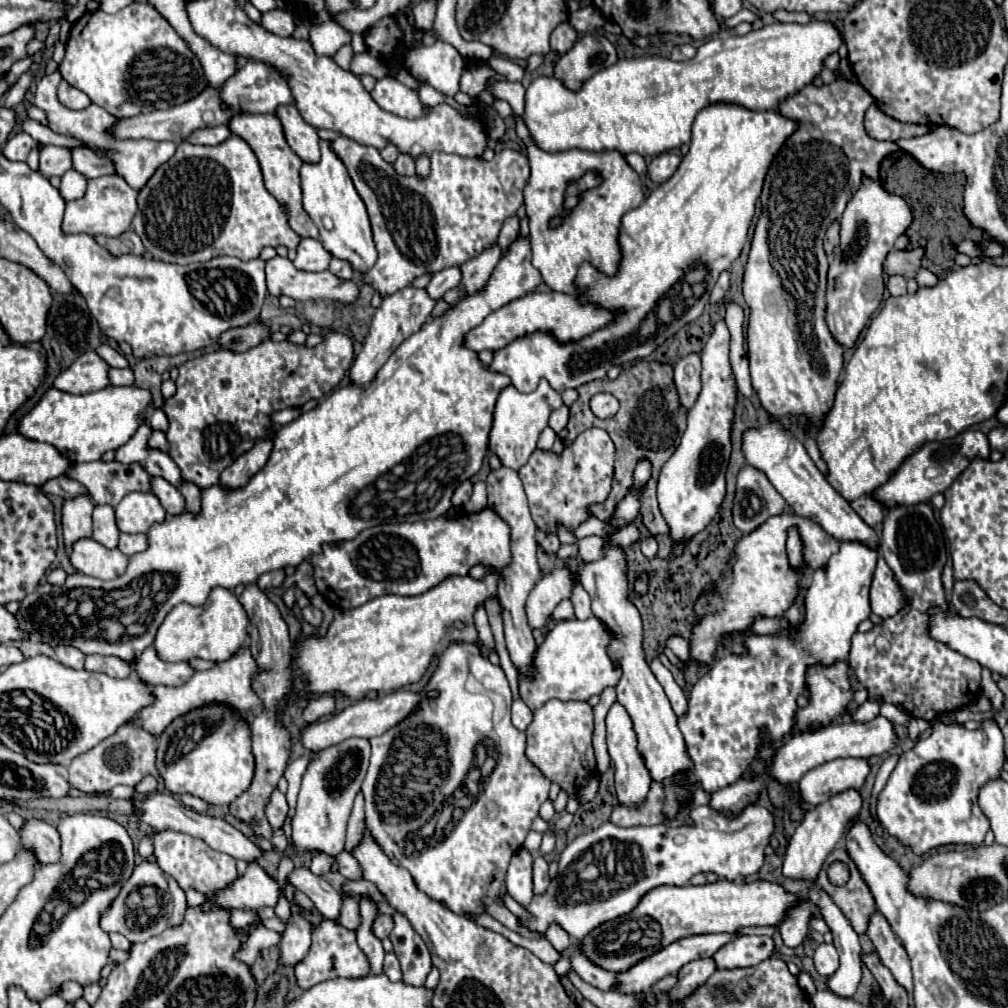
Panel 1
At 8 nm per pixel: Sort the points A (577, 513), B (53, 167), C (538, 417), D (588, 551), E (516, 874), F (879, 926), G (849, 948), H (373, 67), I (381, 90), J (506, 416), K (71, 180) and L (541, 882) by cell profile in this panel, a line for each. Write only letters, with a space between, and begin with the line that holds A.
A
B
C J
D
E
F
G
H
I
K
L

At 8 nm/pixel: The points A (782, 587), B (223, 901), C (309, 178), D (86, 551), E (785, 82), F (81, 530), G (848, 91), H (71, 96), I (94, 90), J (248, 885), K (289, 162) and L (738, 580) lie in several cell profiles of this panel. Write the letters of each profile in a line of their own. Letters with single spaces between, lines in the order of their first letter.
A L
B J
C
D
E
F
G
H
I
K

